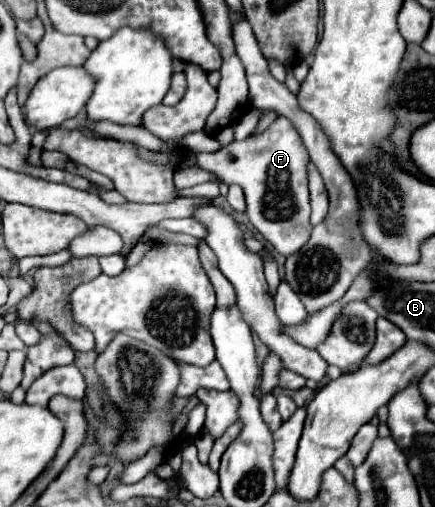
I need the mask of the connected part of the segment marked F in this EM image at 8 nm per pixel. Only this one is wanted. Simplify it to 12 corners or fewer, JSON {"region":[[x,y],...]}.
{"region":[[289,119],[197,163],[243,187],[289,257],[313,231],[309,155]]}

